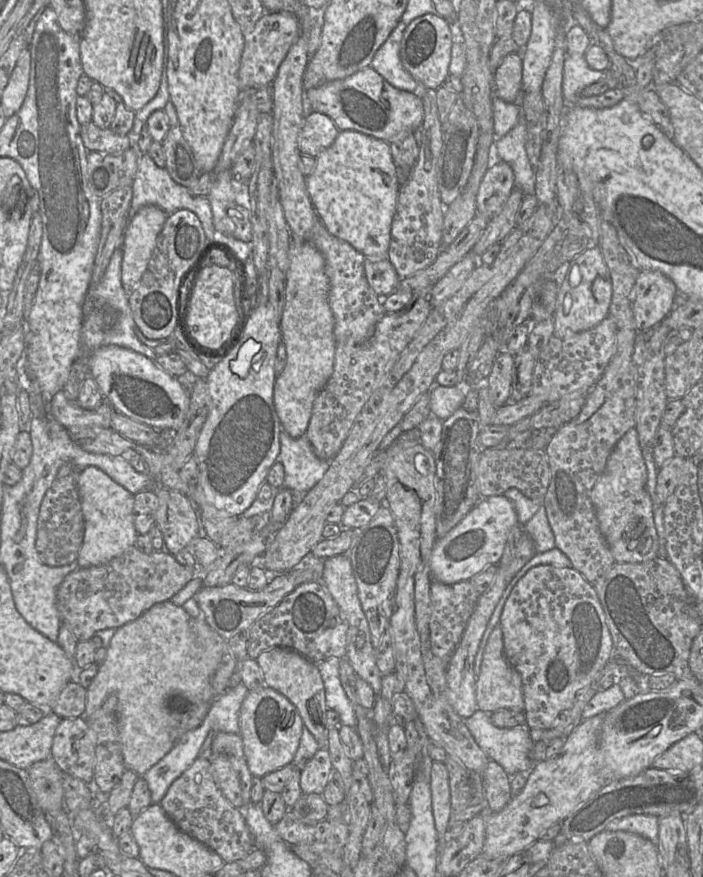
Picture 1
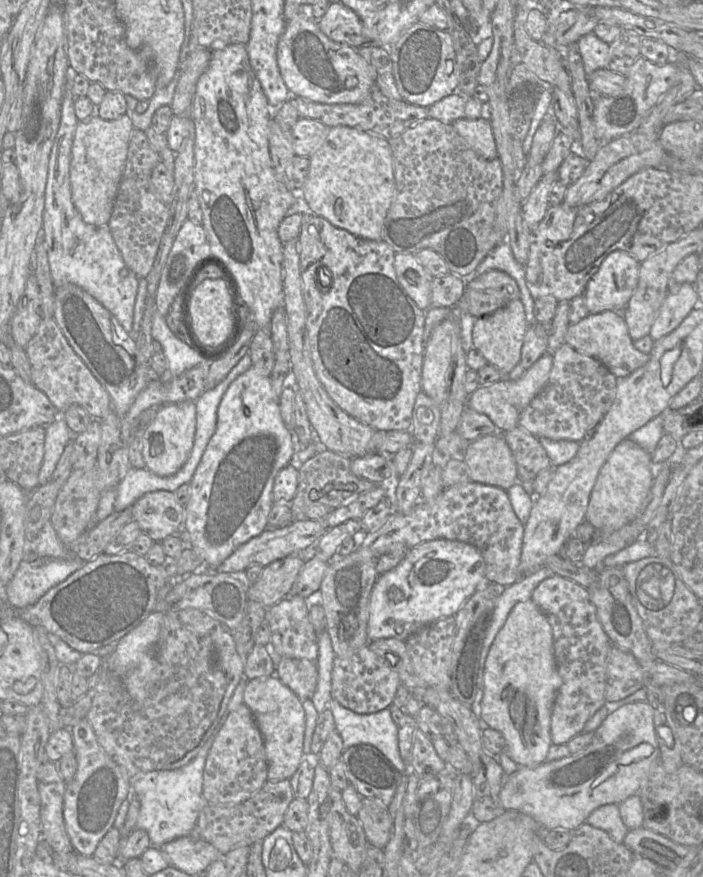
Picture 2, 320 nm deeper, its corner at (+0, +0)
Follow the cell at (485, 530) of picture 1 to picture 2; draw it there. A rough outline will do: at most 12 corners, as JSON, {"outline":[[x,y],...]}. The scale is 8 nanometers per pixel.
{"outline":[[423,542],[379,575],[368,639],[406,641],[485,581],[473,545]]}

